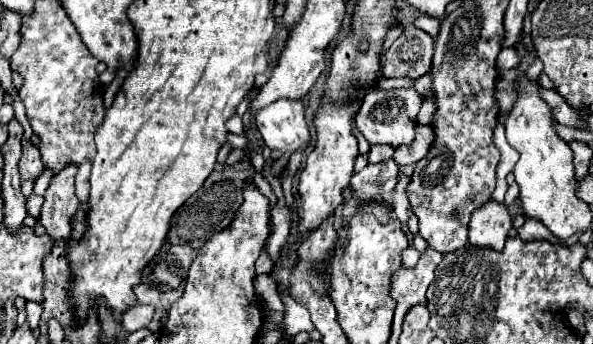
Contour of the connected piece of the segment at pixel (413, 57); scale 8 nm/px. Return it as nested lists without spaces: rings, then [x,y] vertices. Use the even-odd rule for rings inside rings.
[[[410,25],[384,53],[382,73],[384,77],[418,79],[430,71],[432,53],[434,53],[434,39],[426,31]]]

